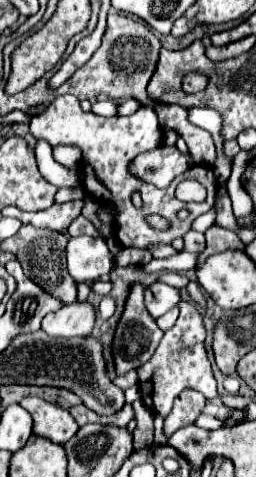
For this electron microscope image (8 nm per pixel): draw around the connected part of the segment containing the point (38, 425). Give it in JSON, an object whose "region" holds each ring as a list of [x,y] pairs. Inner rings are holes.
{"region":[[[26,396],[20,400],[20,406],[26,408],[34,420],[32,424],[32,432],[44,438],[50,438],[56,444],[64,444],[68,442],[76,430],[78,424],[76,420],[70,416],[68,410],[54,406],[38,396]]]}

